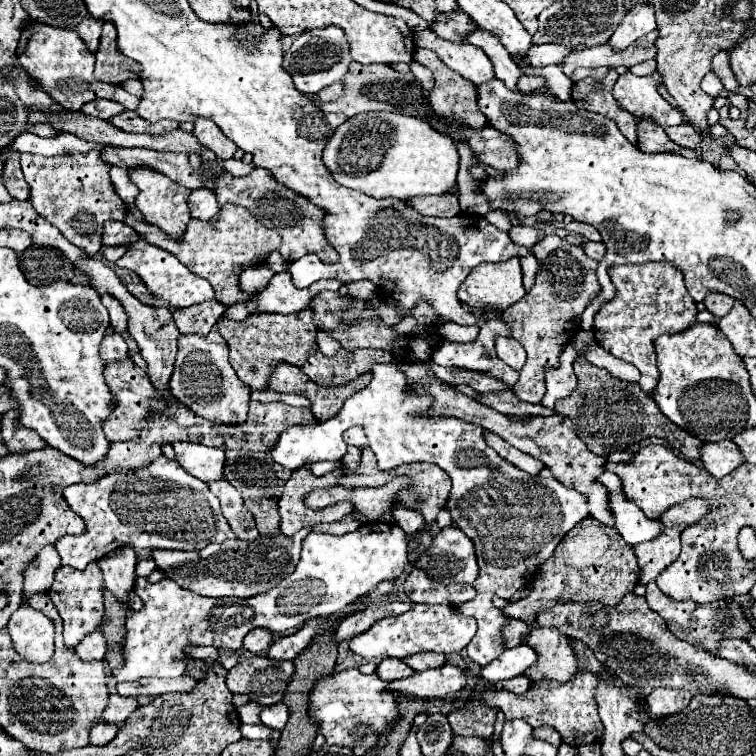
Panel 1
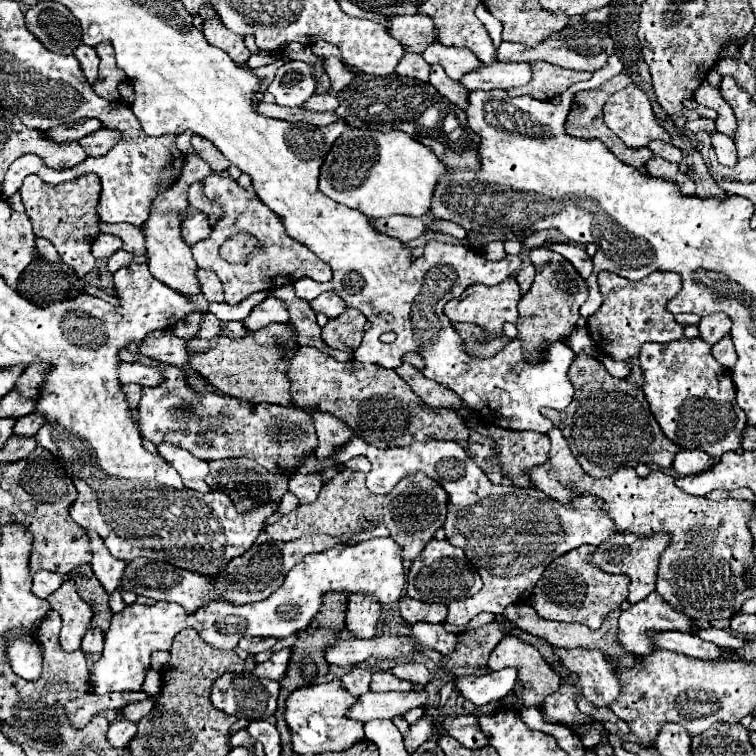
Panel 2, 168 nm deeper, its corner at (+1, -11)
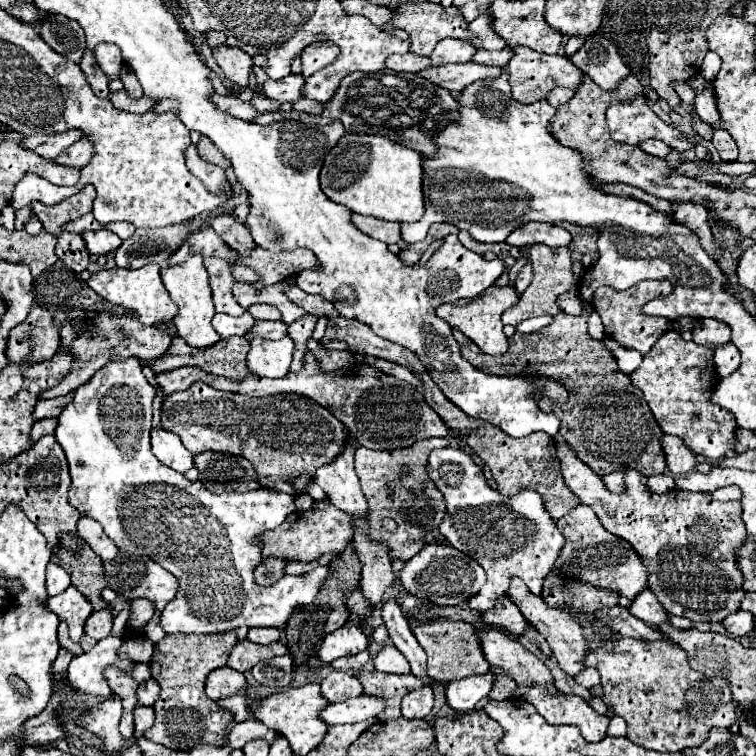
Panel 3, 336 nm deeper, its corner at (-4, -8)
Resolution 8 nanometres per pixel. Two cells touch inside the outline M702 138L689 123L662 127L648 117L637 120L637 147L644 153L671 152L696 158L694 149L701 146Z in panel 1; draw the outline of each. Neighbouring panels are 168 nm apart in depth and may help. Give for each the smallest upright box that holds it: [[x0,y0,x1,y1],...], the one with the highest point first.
[[637,117,696,158],[664,123,703,149]]

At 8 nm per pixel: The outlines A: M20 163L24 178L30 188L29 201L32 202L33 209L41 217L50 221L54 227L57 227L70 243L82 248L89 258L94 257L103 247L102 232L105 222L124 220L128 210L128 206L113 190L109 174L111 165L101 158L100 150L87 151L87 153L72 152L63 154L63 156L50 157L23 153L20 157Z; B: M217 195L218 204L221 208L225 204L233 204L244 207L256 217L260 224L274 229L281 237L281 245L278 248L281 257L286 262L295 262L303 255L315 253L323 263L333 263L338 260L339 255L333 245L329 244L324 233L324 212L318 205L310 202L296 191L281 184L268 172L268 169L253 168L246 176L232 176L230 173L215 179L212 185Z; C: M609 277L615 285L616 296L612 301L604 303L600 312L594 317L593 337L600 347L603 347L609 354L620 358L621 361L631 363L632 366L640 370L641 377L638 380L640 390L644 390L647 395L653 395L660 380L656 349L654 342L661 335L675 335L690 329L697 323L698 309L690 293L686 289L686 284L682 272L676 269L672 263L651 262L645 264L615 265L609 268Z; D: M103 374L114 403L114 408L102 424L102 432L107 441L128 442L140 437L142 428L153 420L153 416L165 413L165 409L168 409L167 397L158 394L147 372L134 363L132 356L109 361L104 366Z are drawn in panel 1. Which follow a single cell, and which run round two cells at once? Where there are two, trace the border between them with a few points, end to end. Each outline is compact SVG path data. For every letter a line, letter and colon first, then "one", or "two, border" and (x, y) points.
A: one
B: one
C: one
D: one

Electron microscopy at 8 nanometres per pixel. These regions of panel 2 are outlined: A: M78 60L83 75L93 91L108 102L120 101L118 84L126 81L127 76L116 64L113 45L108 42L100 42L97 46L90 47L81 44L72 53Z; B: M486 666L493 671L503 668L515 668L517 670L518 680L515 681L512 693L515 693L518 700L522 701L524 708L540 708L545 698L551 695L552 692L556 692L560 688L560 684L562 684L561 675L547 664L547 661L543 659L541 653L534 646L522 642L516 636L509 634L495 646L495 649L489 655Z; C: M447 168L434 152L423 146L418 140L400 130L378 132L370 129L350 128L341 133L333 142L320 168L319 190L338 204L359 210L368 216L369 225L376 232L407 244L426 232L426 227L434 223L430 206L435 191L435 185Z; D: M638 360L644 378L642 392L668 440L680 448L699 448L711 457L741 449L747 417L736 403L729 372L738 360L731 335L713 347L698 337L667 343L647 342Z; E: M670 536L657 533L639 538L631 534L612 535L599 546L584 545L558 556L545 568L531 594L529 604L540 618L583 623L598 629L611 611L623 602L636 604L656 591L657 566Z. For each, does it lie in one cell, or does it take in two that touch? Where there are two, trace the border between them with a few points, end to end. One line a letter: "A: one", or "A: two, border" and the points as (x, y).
A: two, border (94, 47), (93, 49), (99, 59), (99, 63), (97, 66), (97, 76), (92, 85)
B: one
C: two, border (429, 213), (427, 212), (416, 217), (394, 214), (368, 219)
D: two, border (711, 347), (710, 353), (728, 369)
E: two, border (594, 547), (592, 554), (587, 560), (602, 571), (625, 575), (628, 578), (628, 600)

